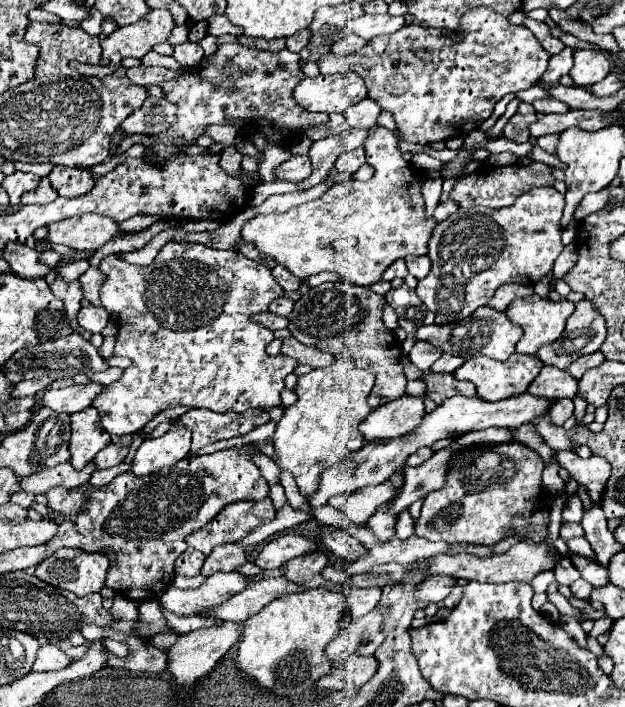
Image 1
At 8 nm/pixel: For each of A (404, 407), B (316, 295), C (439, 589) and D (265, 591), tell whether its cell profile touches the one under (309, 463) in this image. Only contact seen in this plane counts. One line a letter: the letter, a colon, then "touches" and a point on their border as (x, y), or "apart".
A: touches (359, 424)
B: touches (361, 369)
C: apart
D: apart

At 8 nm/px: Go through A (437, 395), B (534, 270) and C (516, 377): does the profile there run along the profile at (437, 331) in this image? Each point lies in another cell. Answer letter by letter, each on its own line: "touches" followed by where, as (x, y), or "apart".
A: apart
B: touches (462, 319)
C: touches (491, 358)

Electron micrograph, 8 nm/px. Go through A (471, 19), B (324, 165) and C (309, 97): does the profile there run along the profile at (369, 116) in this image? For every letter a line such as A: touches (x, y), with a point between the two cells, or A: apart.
A: touches (375, 101)
B: touches (358, 127)
C: touches (355, 103)

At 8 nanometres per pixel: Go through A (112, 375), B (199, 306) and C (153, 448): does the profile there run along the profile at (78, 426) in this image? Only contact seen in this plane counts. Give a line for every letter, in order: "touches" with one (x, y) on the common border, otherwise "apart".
A: apart
B: touches (100, 421)
C: apart

